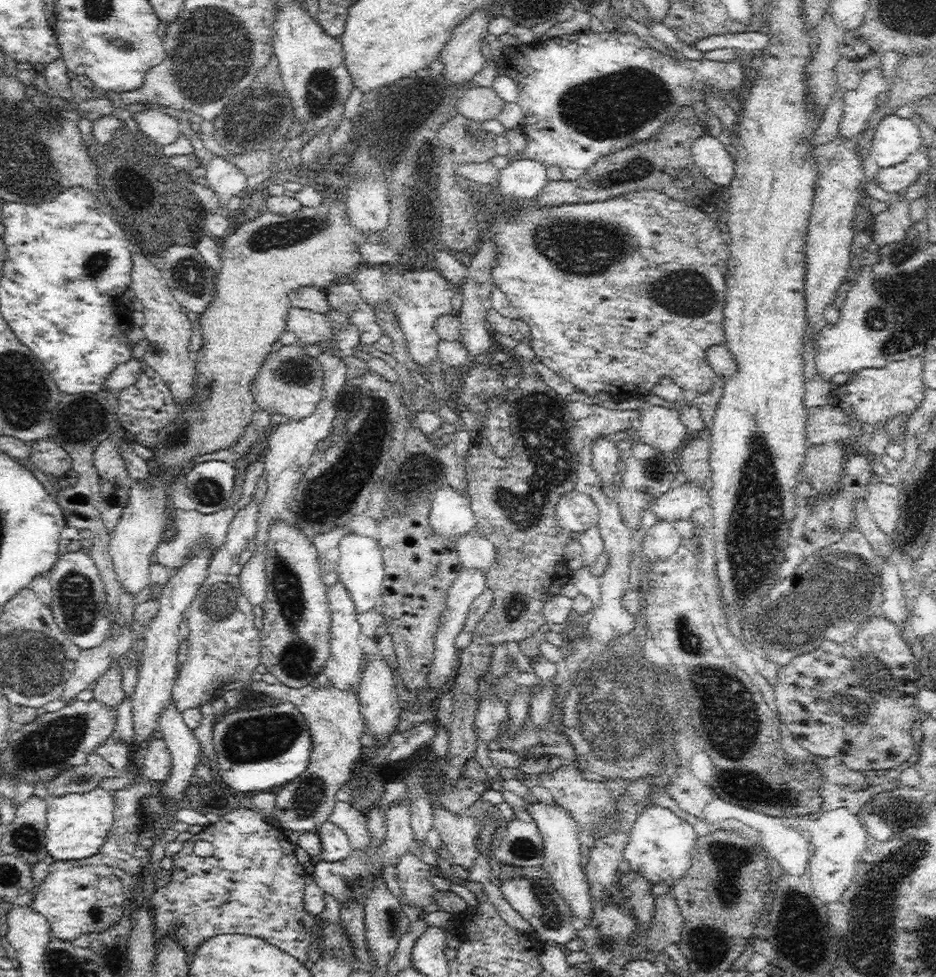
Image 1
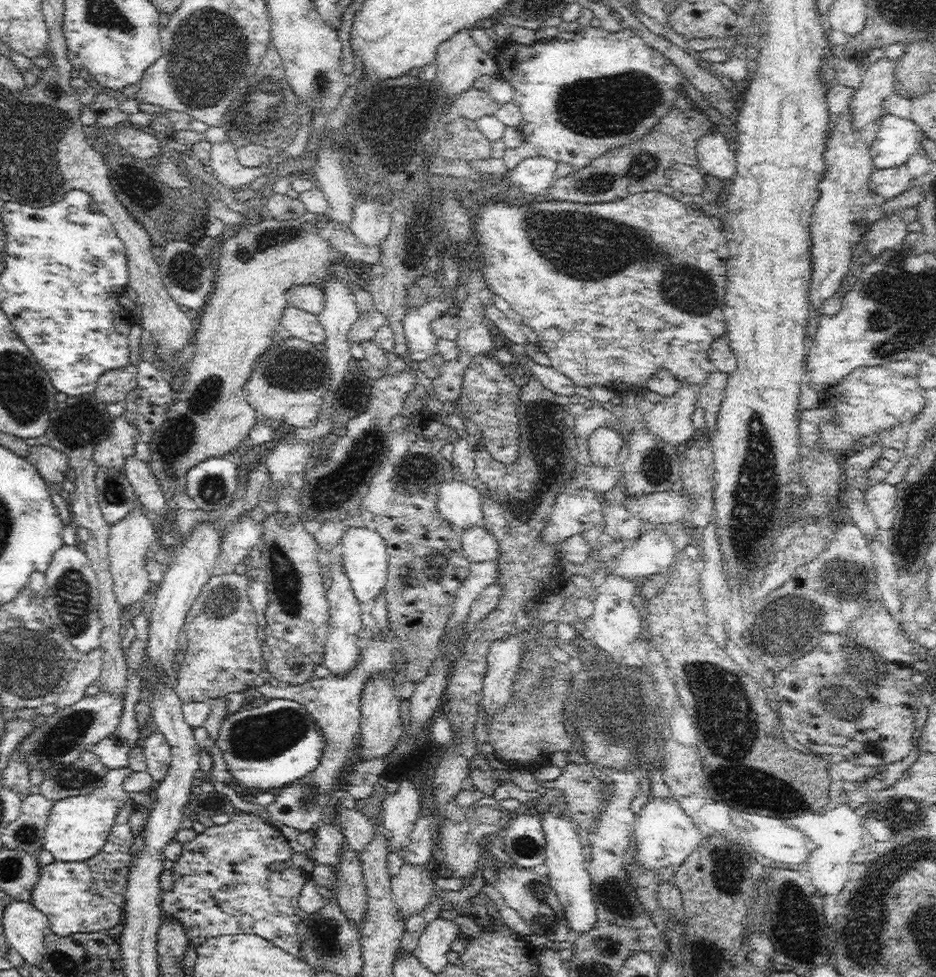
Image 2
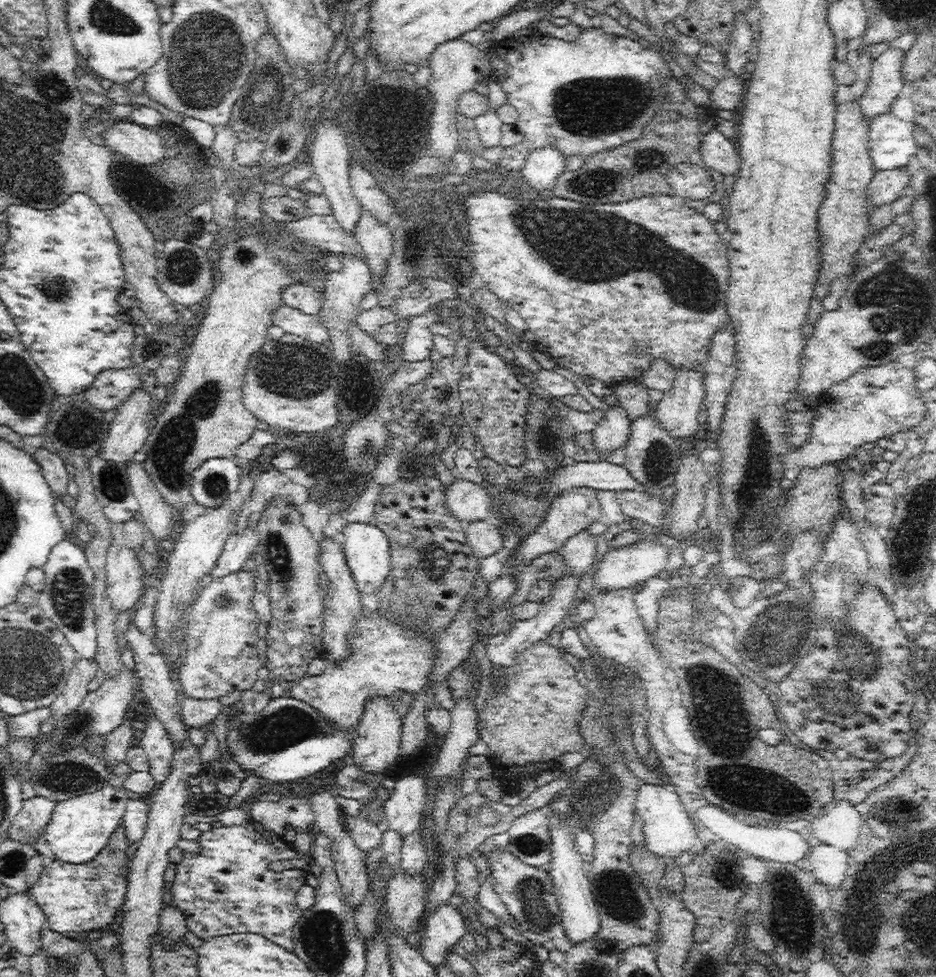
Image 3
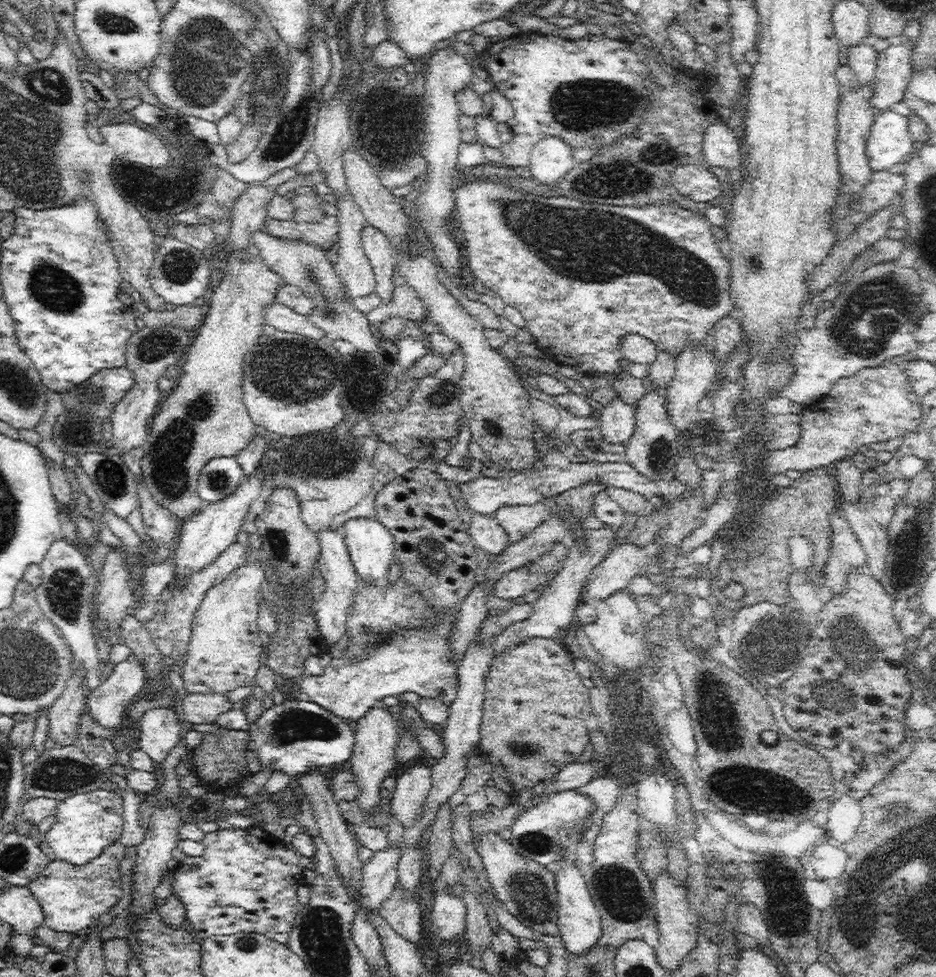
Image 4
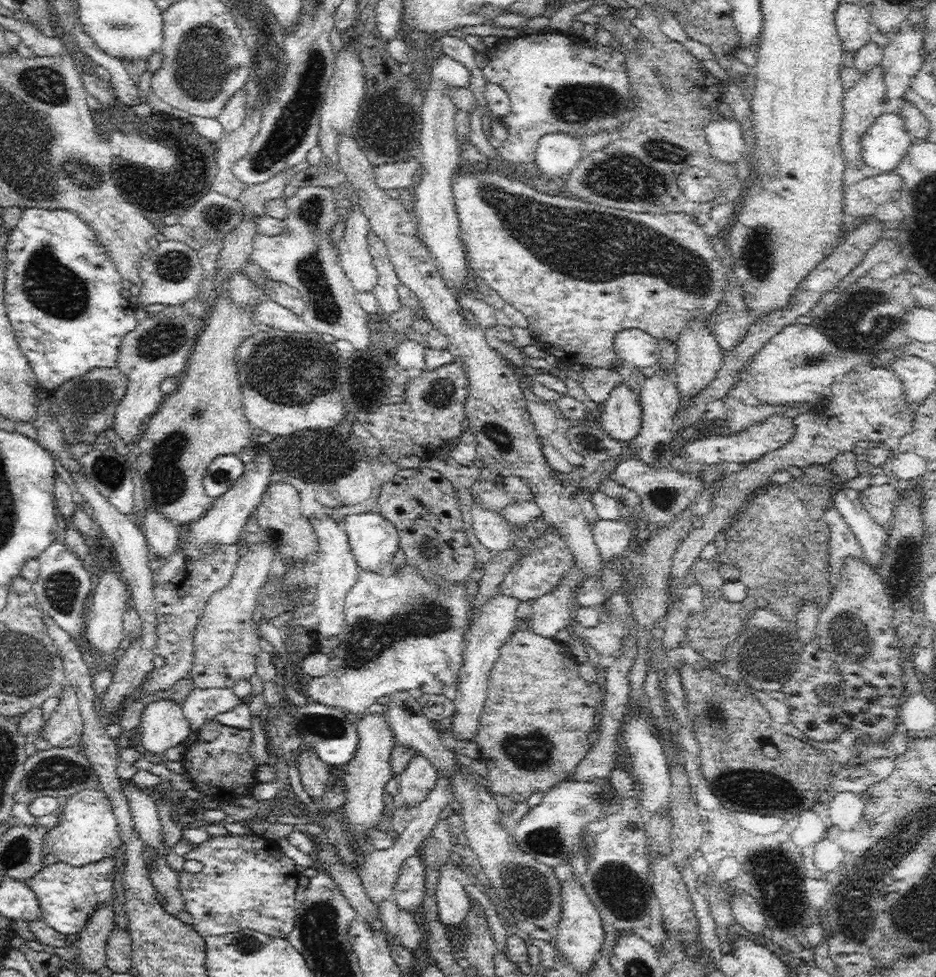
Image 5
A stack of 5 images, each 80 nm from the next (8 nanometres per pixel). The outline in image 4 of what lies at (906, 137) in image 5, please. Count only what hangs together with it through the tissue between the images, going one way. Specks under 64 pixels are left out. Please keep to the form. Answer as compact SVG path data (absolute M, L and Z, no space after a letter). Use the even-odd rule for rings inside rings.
M894 111L877 112L865 147L873 171L886 171L894 163L905 162L914 150L909 118Z

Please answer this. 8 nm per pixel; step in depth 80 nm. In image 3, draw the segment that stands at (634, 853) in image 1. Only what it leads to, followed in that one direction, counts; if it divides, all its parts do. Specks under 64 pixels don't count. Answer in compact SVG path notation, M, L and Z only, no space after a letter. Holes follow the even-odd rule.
M643 782L637 792L635 809L638 810L644 823L644 847L650 853L654 853L662 859L674 859L681 856L683 852L689 851L690 846L698 841L694 825L684 809L678 793L666 782L662 785Z

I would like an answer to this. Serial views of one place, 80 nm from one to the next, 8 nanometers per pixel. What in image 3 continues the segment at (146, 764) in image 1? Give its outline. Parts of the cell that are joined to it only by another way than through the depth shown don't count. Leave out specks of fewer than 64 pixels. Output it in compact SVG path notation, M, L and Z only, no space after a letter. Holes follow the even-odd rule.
M147 713L141 747L149 759L149 771L156 782L164 782L174 755L174 745L166 727L156 720L156 716Z

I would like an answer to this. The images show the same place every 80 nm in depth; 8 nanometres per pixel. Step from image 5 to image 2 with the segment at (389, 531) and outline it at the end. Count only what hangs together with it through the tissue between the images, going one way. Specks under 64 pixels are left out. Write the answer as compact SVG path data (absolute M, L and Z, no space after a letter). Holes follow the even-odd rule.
M348 528L341 538L342 560L344 573L350 579L352 591L359 603L369 604L376 601L377 596L385 588L388 574L388 554L383 537L368 528Z

